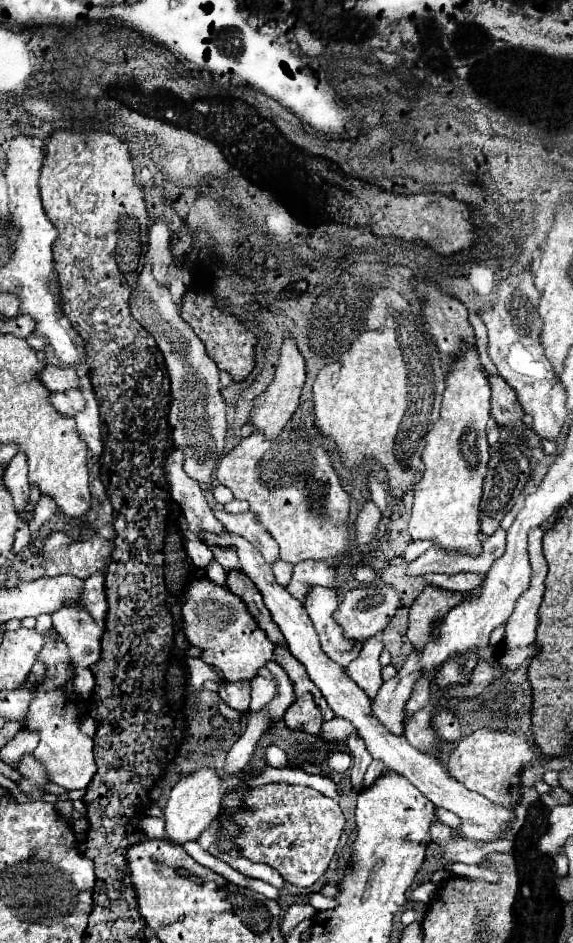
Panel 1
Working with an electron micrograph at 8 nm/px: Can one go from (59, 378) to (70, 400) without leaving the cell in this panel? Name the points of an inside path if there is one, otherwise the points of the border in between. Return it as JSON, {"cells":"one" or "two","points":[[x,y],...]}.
{"cells":"two","points":[[52,392],[65,392],[70,391],[71,389],[76,389],[79,391]]}

